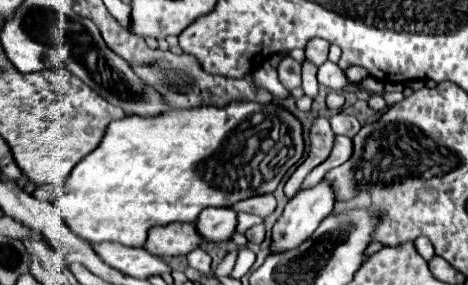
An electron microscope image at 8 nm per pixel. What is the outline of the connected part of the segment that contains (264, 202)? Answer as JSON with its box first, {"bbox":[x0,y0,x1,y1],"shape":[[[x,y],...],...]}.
{"bbox":[230,194,276,216],"shape":[[[262,194],[262,196],[252,196],[252,198],[246,198],[246,200],[240,200],[236,204],[232,204],[230,208],[234,208],[236,212],[244,210],[244,212],[252,212],[252,214],[258,214],[258,216],[268,216],[270,212],[274,212],[276,208],[276,198],[274,194]]]}

